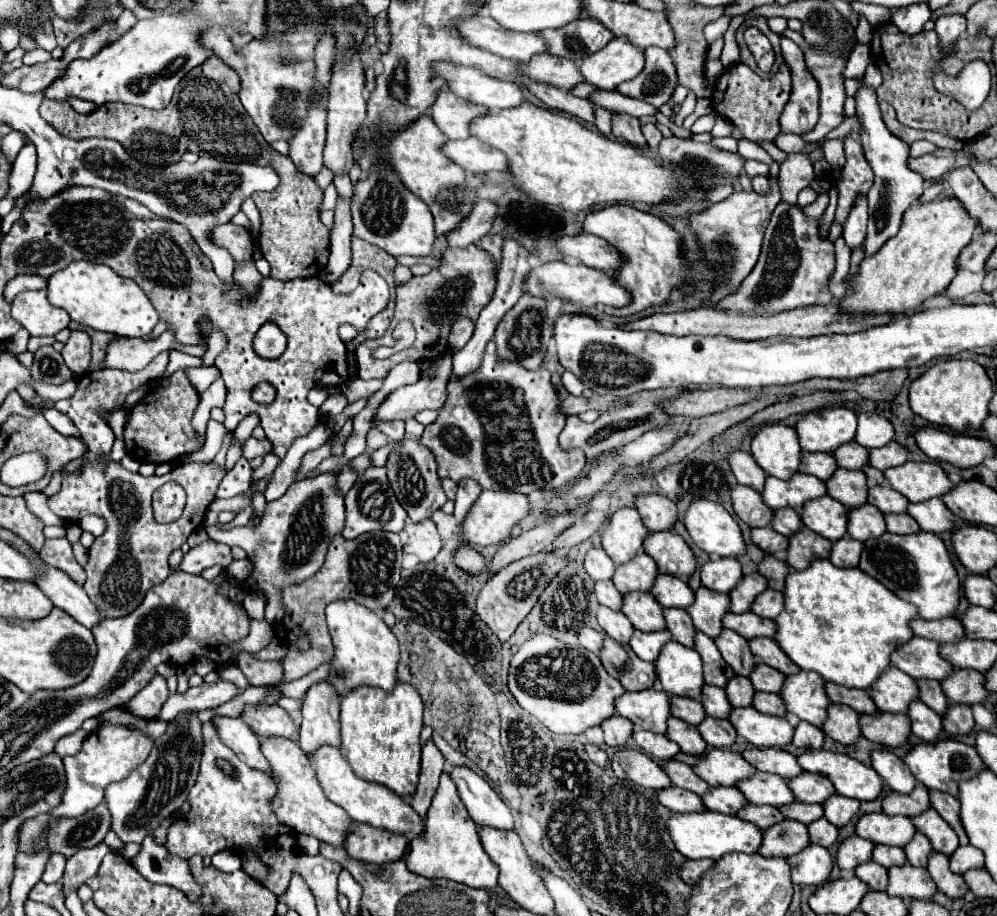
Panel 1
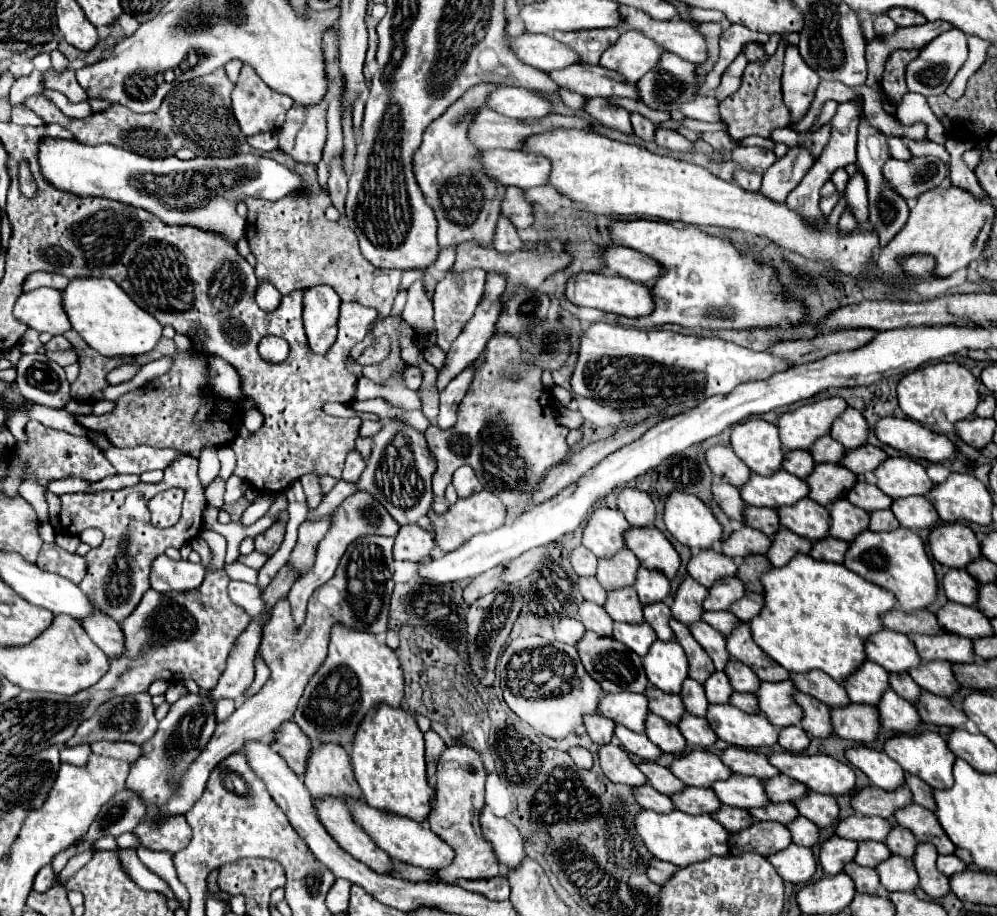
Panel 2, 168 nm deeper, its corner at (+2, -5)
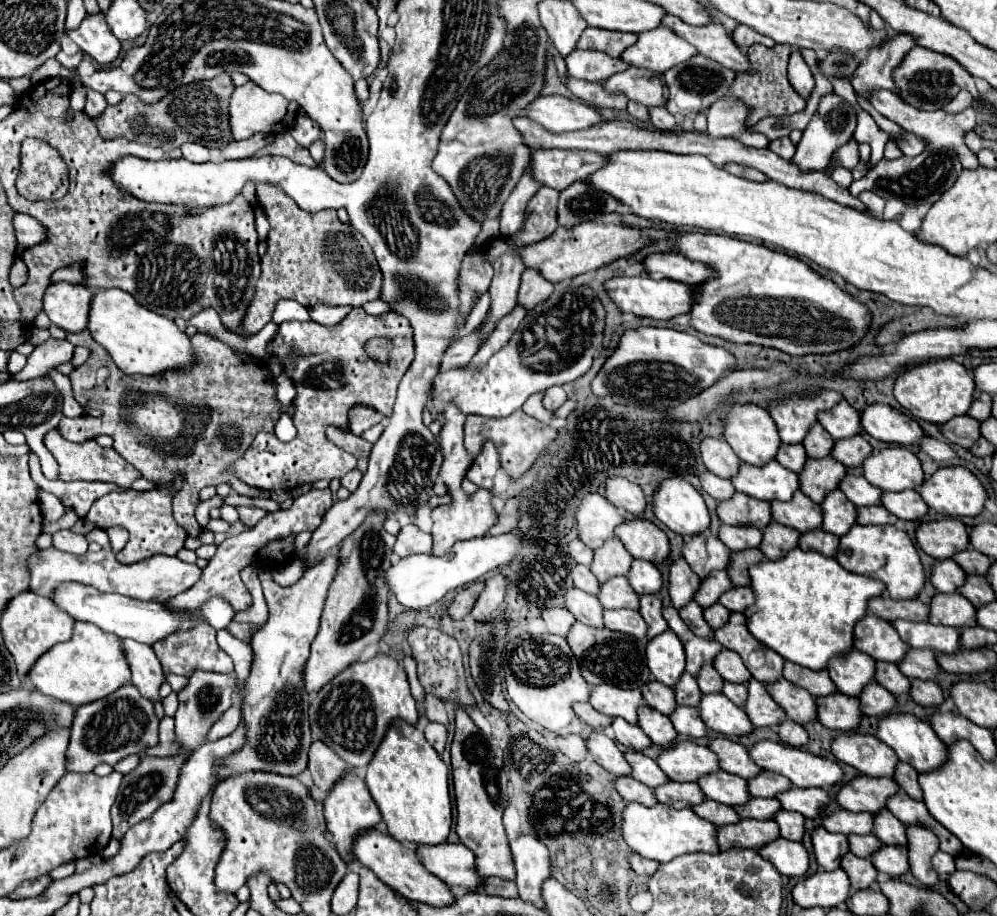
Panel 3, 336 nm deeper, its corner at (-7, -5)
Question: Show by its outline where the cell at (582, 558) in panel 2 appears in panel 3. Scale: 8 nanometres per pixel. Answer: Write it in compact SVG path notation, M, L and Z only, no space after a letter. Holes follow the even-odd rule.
M575 539L575 541L571 541L569 543L569 555L577 561L577 563L581 563L581 565L591 565L593 563L593 549L589 549L589 547L585 547L585 543L581 543L579 539Z

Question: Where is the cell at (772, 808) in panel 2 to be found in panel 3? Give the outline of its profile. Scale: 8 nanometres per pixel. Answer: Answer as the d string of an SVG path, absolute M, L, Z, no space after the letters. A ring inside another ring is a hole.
M751 799L745 807L735 807L741 819L773 819L781 811L781 803L777 799Z

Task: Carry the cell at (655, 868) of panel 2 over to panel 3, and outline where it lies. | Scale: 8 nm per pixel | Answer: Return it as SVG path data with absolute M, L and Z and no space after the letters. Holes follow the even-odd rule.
M633 855L633 857L629 859L629 863L631 863L633 871L635 871L637 875L645 877L645 879L649 879L649 877L659 869L659 863L657 863L657 861L645 859L645 857L641 857L641 855Z

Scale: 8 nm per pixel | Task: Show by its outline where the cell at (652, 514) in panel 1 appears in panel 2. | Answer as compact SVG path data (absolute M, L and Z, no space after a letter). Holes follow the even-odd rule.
M624 487L616 495L616 503L632 527L644 527L644 525L654 523L656 509L654 509L654 503L648 493L640 491L640 489Z

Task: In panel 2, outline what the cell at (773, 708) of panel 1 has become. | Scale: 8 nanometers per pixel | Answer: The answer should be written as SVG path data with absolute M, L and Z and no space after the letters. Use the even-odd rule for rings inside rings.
M732 693L730 695L730 705L746 711L746 713L758 713L758 701L756 701L756 695L754 693Z

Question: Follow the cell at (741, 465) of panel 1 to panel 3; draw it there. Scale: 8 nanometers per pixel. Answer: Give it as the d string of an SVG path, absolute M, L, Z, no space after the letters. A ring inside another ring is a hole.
M705 437L701 441L701 457L705 467L721 479L733 479L739 473L741 459L737 459L735 451L721 439Z

